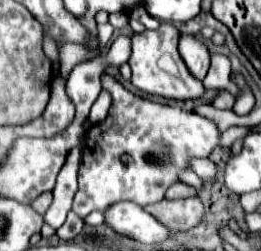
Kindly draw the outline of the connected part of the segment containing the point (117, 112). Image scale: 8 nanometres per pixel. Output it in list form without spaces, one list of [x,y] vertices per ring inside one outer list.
[[[103,73],[101,85],[111,93],[111,107],[107,117],[93,125],[83,137],[83,159],[79,165],[79,191],[73,201],[73,211],[79,217],[87,217],[91,211],[105,211],[111,203],[133,201],[141,207],[161,201],[167,187],[179,181],[179,173],[189,169],[189,161],[195,157],[209,157],[215,145],[219,143],[219,129],[207,117],[189,113],[181,107],[169,107],[153,103],[145,97],[139,97],[127,91],[113,75]]]

